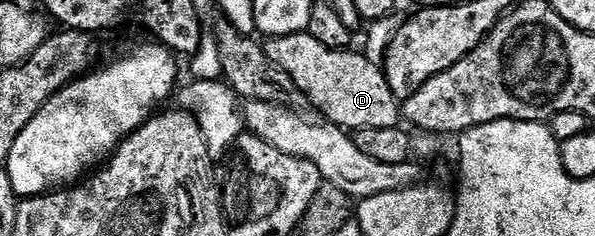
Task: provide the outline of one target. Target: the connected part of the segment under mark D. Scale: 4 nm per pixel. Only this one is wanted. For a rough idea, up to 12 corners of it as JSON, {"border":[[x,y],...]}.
{"border":[[275,35],[266,56],[327,123],[400,123],[386,72],[316,37]]}

